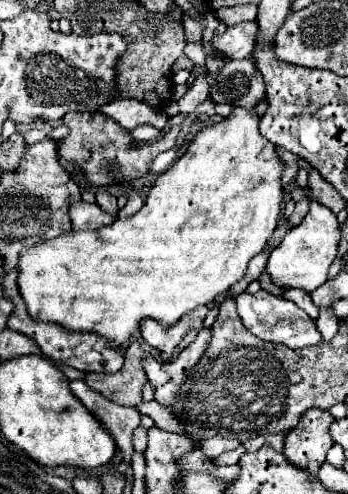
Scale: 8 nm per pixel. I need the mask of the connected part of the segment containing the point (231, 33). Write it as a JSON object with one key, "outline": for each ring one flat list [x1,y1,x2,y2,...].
{"outline":[[242,22,238,26,228,28,222,36,216,36,210,48,228,58,250,58,256,44,256,34,256,22]]}

